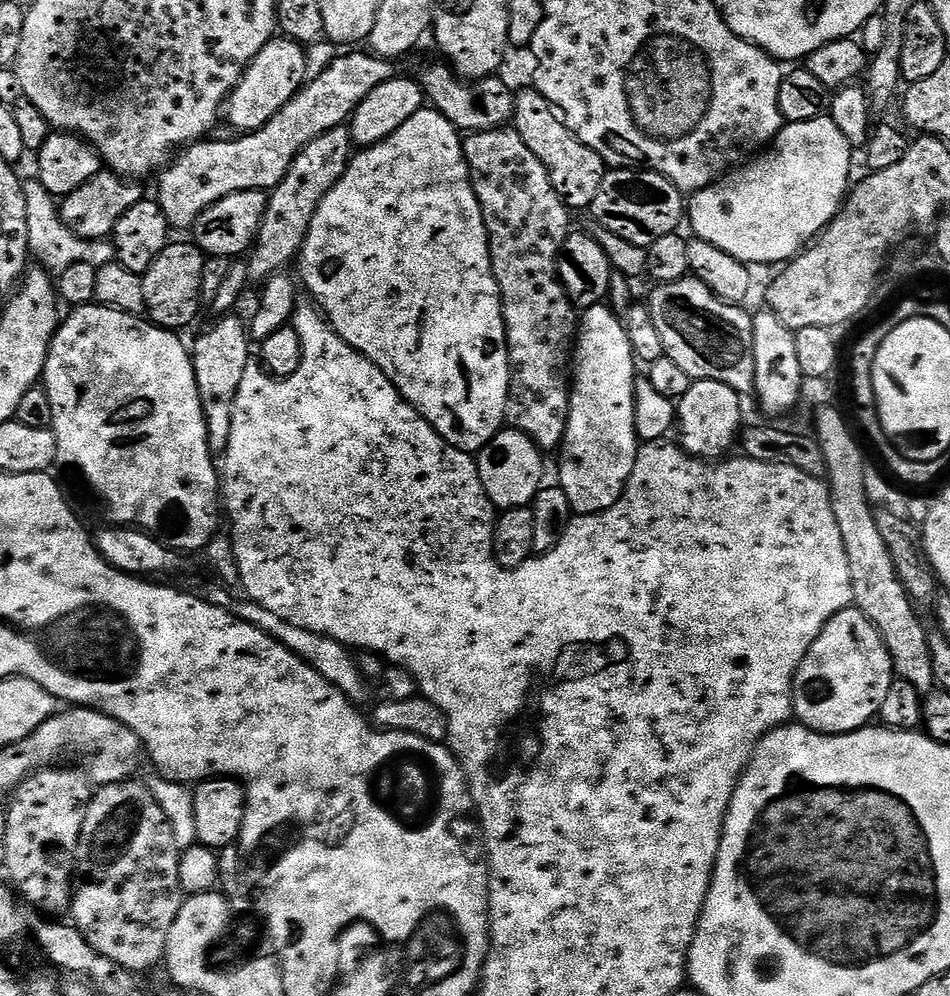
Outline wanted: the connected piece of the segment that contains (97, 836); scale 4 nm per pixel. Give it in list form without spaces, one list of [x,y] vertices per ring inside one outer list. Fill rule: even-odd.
[[[135,779],[123,780],[117,784],[106,784],[95,789],[90,806],[86,810],[86,822],[82,822],[82,834],[78,838],[70,920],[74,927],[84,935],[86,942],[90,942],[94,950],[98,950],[98,954],[110,958],[110,962],[118,962],[118,966],[122,966],[130,973],[141,974],[140,972],[154,967],[155,964],[159,965],[163,961],[166,938],[170,938],[170,926],[174,926],[174,918],[178,918],[178,910],[184,905],[186,897],[178,882],[178,862],[182,850],[174,842],[170,822],[166,822],[166,814],[162,806],[158,806],[158,802],[150,794],[148,787],[143,783],[136,783]]]

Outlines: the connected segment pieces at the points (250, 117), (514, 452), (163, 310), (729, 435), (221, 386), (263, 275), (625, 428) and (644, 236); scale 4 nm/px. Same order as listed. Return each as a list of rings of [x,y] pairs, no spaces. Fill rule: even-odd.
[[[273,38],[266,42],[266,46],[262,46],[262,50],[258,50],[256,57],[250,61],[240,81],[232,87],[222,109],[226,124],[240,134],[256,132],[266,126],[305,85],[306,62],[305,45],[296,40]]]
[[[511,426],[500,431],[476,456],[478,478],[482,478],[489,505],[496,510],[529,507],[545,483],[544,456],[526,433]]]
[[[170,242],[150,262],[150,266],[142,274],[142,294],[146,298],[144,311],[147,319],[160,328],[181,330],[188,328],[196,320],[196,315],[202,309],[200,291],[202,290],[202,266],[206,253],[194,242],[176,244]]]
[[[713,380],[693,381],[677,405],[677,421],[683,436],[680,438],[684,451],[700,459],[718,460],[725,457],[737,441],[742,423],[741,395],[732,387]]]
[[[236,314],[213,319],[213,324],[191,345],[194,378],[198,382],[198,398],[202,402],[202,414],[206,418],[208,445],[214,454],[223,454],[230,442],[230,422],[232,421],[232,400],[242,386],[242,374],[250,362],[248,344],[250,332]]]
[[[341,126],[326,130],[293,158],[293,164],[286,170],[285,177],[278,182],[276,188],[267,193],[266,214],[246,260],[249,281],[267,282],[270,277],[283,273],[287,269],[284,267],[299,257],[300,248],[314,218],[314,210],[318,210],[318,202],[322,202],[322,198],[330,194],[338,178],[346,174],[353,155],[352,133],[347,127]]]
[[[607,303],[595,304],[594,306],[583,309],[578,316],[578,331],[574,345],[574,375],[570,380],[572,401],[570,402],[570,410],[568,411],[568,425],[566,426],[564,442],[558,449],[558,455],[560,455],[560,480],[558,480],[558,486],[564,491],[566,498],[570,498],[570,506],[575,515],[589,516],[590,514],[598,514],[599,512],[610,510],[610,506],[614,506],[618,502],[618,498],[622,498],[626,482],[634,470],[636,449],[638,447],[638,437],[636,435],[636,427],[634,426],[634,390],[636,389],[638,379],[636,368],[638,369],[638,361],[632,352],[630,338],[624,329],[623,319]]]
[[[617,168],[605,171],[602,186],[594,194],[590,215],[599,227],[634,242],[640,248],[646,248],[665,234],[677,231],[686,220],[686,196],[662,174],[651,170],[636,168]]]

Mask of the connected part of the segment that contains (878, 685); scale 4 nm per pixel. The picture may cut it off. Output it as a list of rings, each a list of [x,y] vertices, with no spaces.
[[[843,608],[826,622],[826,626],[822,626],[822,634],[814,638],[806,658],[798,666],[792,683],[792,711],[799,723],[816,732],[830,736],[857,732],[877,719],[882,701],[886,698],[886,690],[890,690],[893,679],[892,659],[884,648],[878,630],[861,614],[859,608]]]

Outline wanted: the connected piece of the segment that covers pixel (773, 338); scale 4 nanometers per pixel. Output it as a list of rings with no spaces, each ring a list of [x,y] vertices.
[[[770,310],[755,313],[752,316],[752,333],[754,334],[754,396],[760,399],[760,408],[765,417],[776,418],[788,412],[800,400],[800,391],[806,387],[802,374],[802,365],[798,362],[798,353],[794,347],[796,333],[787,328]]]

